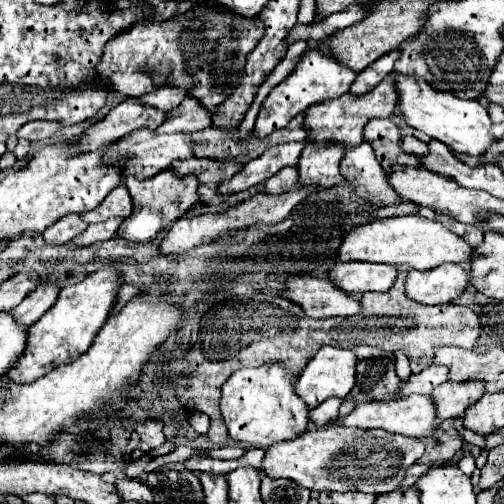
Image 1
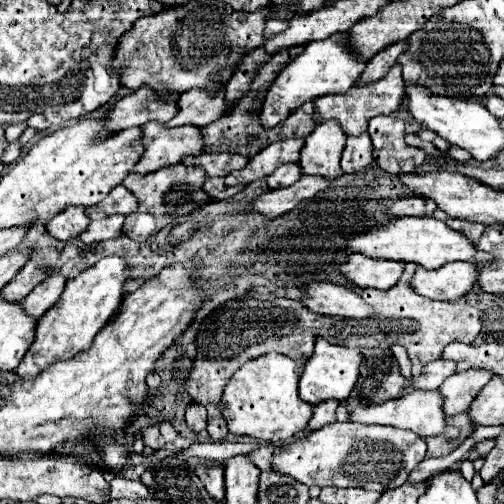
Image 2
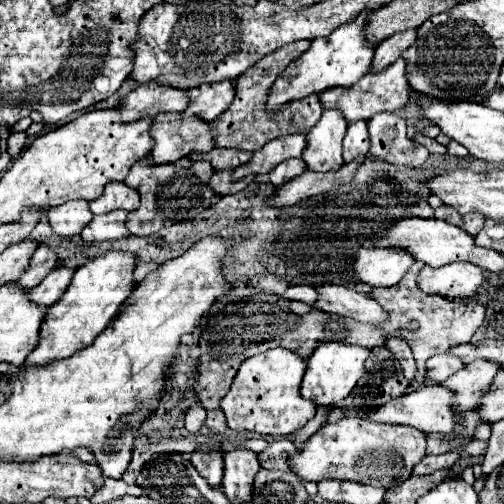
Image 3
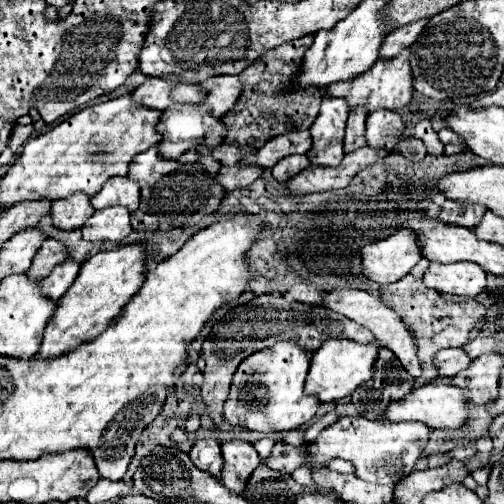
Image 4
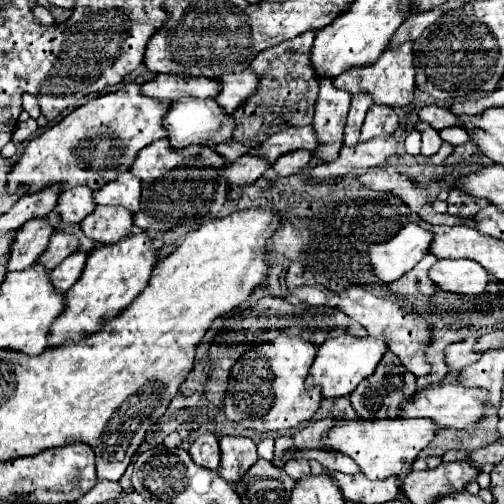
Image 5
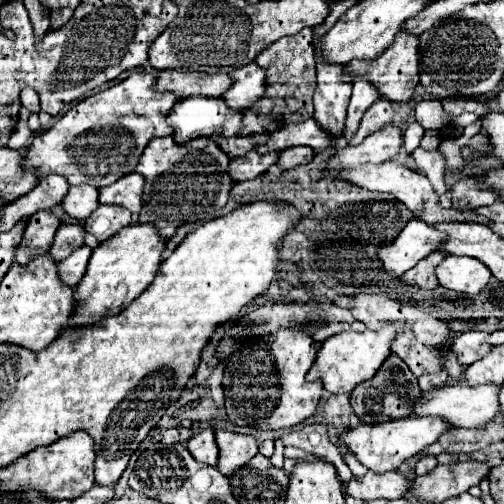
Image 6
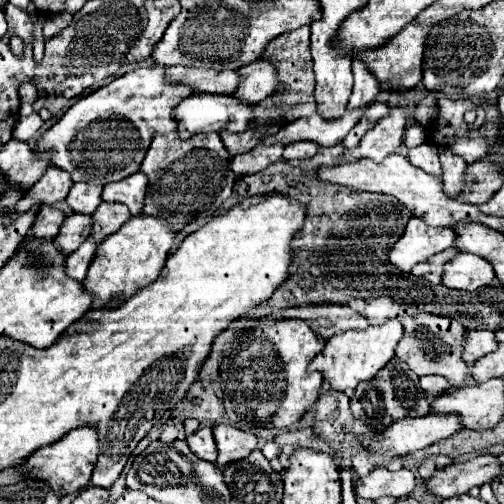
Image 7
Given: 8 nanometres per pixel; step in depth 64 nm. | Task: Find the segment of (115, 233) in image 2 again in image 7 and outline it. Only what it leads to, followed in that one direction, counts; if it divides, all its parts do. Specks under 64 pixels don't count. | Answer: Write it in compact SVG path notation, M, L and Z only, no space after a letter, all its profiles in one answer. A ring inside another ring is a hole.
M102 202L96 212L92 214L92 230L90 236L102 242L106 236L114 234L132 214L128 212L128 206L120 202Z

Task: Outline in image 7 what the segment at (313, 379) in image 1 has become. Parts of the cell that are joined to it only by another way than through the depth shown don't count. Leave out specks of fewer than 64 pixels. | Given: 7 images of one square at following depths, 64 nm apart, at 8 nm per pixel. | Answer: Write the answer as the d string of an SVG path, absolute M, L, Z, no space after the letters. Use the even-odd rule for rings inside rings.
M388 320L384 326L368 326L366 330L348 330L336 334L326 342L324 350L313 358L310 372L320 372L332 390L352 394L358 382L372 380L378 370L394 358L394 350L402 334L404 330L398 320Z

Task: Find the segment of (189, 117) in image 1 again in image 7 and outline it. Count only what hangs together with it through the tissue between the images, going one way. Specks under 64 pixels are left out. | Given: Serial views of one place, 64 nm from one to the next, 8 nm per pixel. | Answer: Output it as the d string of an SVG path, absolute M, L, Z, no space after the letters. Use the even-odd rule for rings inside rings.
M256 60L240 68L238 74L240 84L232 96L244 104L258 104L278 90L276 68L272 68L272 64L268 64L266 60Z

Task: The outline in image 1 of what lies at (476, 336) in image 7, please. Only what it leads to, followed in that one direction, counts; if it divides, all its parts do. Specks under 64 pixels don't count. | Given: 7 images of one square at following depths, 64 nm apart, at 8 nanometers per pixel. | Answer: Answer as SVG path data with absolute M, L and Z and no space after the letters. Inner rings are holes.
M428 366L420 374L412 374L400 388L396 398L406 398L412 394L430 394L438 384L448 380L448 368Z

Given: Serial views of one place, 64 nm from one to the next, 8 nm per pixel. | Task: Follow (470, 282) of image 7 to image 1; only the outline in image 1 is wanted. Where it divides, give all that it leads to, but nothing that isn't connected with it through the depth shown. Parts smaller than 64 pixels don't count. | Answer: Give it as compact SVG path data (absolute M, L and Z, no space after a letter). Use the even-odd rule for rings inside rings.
M442 264L432 270L410 270L406 276L406 296L422 306L448 304L458 298L468 284L468 272L460 264Z

